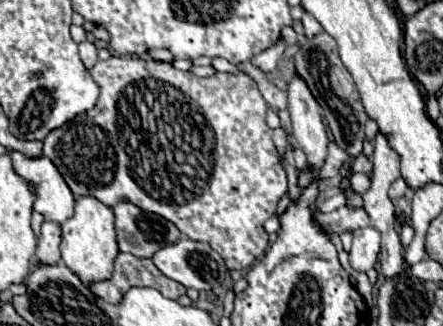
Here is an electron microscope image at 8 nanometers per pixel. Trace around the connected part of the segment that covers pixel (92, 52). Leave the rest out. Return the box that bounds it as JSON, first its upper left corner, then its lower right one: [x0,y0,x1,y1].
[80,41,98,69]

